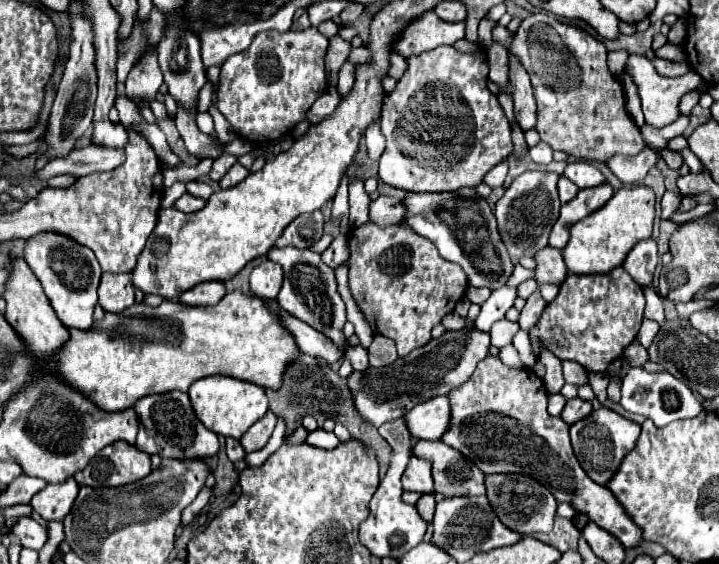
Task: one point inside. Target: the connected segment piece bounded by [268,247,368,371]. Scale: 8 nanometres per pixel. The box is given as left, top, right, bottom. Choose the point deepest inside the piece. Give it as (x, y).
(309, 291)

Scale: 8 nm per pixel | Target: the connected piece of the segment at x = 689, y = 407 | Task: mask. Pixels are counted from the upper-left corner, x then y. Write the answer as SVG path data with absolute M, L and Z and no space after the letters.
M642 367L630 369L628 375L622 377L622 399L620 405L626 411L644 415L656 423L656 427L664 427L678 419L690 419L702 411L702 403L696 399L696 395L686 387L686 383L678 377L674 377L668 371L662 373L648 373Z

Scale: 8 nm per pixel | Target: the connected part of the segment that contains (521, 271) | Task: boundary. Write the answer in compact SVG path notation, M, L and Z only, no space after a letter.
M514 263L514 271L512 271L510 279L506 281L506 285L510 285L510 287L518 287L522 281L532 279L532 277L534 277L534 273L532 273L532 271L524 269L520 263Z

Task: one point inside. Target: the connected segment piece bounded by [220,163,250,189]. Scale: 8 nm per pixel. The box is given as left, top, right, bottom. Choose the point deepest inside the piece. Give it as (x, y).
(237, 173)

